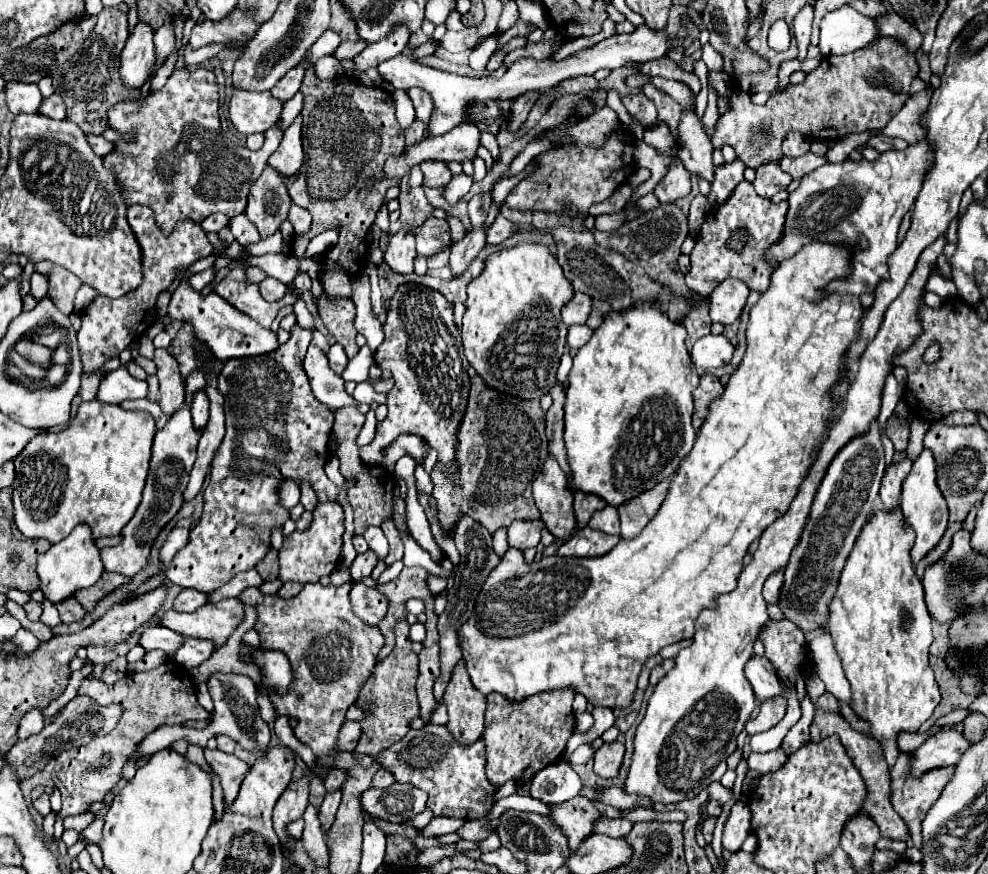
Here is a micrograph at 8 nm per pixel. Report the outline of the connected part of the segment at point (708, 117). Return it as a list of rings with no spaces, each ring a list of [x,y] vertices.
[[[710,86],[708,87],[709,89],[709,94],[708,94],[708,105],[705,110],[704,116],[702,118],[702,122],[704,123],[705,126],[711,127],[716,125],[720,114],[718,112],[718,106],[717,106],[717,98],[716,98],[716,93]]]

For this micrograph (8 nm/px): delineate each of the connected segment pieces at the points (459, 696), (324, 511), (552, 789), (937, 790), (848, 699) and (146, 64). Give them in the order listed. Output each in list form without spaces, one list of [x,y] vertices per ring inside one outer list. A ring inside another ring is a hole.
[[[464,660],[454,666],[452,678],[444,692],[444,704],[448,706],[448,730],[470,744],[482,738],[484,732],[484,708],[486,696],[480,694],[468,678]]]
[[[338,502],[318,504],[314,520],[308,530],[292,532],[280,550],[280,580],[282,582],[318,582],[320,576],[328,576],[338,560],[344,534],[344,508]]]
[[[554,762],[546,766],[532,778],[530,796],[546,802],[546,804],[560,804],[574,796],[578,796],[584,788],[580,776],[572,770],[568,762]]]
[[[900,754],[898,762],[890,770],[890,774],[892,774],[892,806],[902,816],[906,826],[910,828],[914,848],[918,848],[918,850],[922,850],[920,826],[922,826],[924,814],[928,814],[928,810],[934,806],[936,798],[940,798],[944,786],[952,780],[952,770],[954,770],[954,766],[948,766],[948,768],[942,766],[942,768],[936,768],[936,770],[928,770],[928,774],[922,774],[920,778],[912,778],[908,774],[908,754]]]
[[[822,626],[824,634],[810,640],[808,644],[808,652],[810,652],[810,658],[814,662],[814,668],[816,668],[816,674],[820,676],[820,680],[826,684],[826,690],[830,694],[834,694],[838,700],[846,702],[848,706],[852,706],[852,692],[850,692],[850,684],[844,676],[844,670],[842,670],[842,664],[840,664],[840,658],[832,646],[832,638],[830,638],[830,632],[826,626]]]
[[[140,20],[128,36],[120,56],[120,76],[130,88],[140,88],[156,66],[154,56],[154,28],[150,22]]]

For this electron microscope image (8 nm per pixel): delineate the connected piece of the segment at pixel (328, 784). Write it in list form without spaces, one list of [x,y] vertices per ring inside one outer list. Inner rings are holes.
[[[330,770],[328,776],[322,780],[322,784],[324,784],[326,792],[332,792],[332,790],[342,788],[344,780],[346,780],[346,772],[344,770]]]

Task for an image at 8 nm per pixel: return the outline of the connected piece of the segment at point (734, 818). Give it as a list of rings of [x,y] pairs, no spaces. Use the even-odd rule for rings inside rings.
[[[736,802],[730,810],[730,816],[724,826],[722,834],[722,848],[728,852],[738,852],[742,848],[742,842],[750,834],[750,808],[746,802]]]

